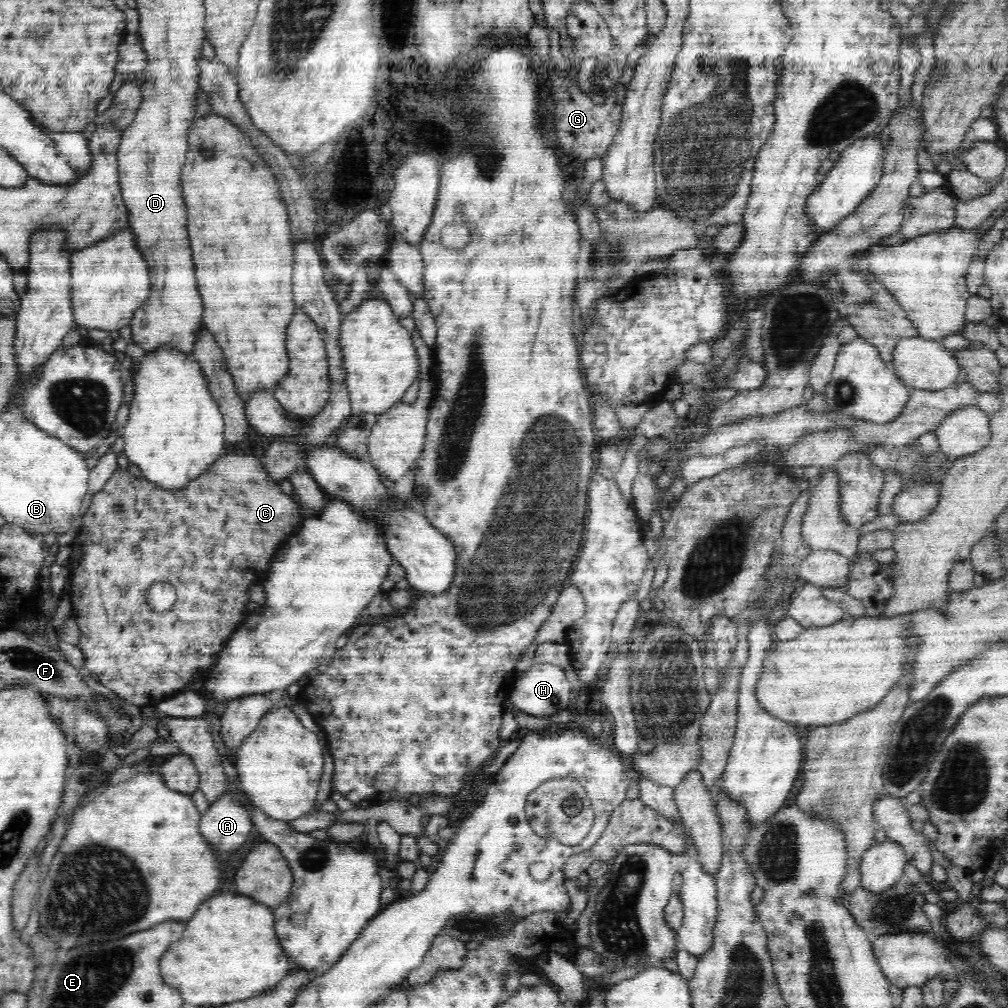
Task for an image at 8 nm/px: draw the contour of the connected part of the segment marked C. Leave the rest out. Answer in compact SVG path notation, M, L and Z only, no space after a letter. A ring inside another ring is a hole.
M228 451L220 456L218 460L214 460L214 464L210 464L206 468L206 472L202 472L198 478L190 480L186 484L186 488L182 488L182 490L162 490L158 484L146 480L143 476L134 477L126 468L119 467L108 478L104 488L100 492L93 494L91 504L86 512L86 516L84 516L84 524L76 532L76 536L78 536L76 542L78 544L76 542L71 544L74 556L78 560L84 560L84 562L68 562L68 566L70 566L70 589L68 594L72 599L72 616L78 622L80 632L84 634L80 638L80 650L84 652L84 666L90 670L92 676L96 676L95 679L100 684L112 690L124 702L135 704L140 708L156 706L160 701L164 700L166 694L176 692L176 690L180 692L182 688L188 688L192 680L204 680L208 670L210 670L210 666L213 667L215 665L218 655L222 652L222 648L230 640L230 635L237 630L238 625L249 614L247 610L247 604L250 602L249 585L263 585L266 576L268 576L267 570L273 562L275 552L300 524L302 524L302 518L300 517L298 505L294 503L290 495L286 495L280 489L278 482L274 482L268 476L264 465L253 455L237 454L236 452ZM88 544L136 544L136 546L88 546ZM154 582L170 582L176 588L176 594L178 594L174 606L168 612L164 612L164 614L156 614L154 610L148 608L148 602L146 602L146 592L148 592L148 588Z

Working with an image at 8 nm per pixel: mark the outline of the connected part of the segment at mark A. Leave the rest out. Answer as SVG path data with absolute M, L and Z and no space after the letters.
M227 792L210 804L199 820L201 835L218 856L228 856L242 846L252 827L247 808Z

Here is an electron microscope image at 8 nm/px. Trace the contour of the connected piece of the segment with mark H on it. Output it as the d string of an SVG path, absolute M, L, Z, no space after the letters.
M533 664L516 679L510 694L514 708L548 719L573 706L572 687L561 666Z

